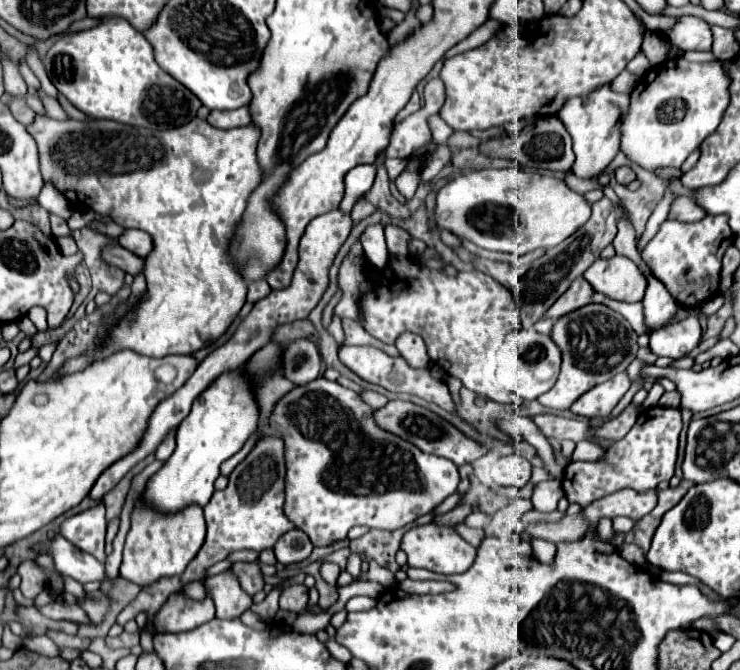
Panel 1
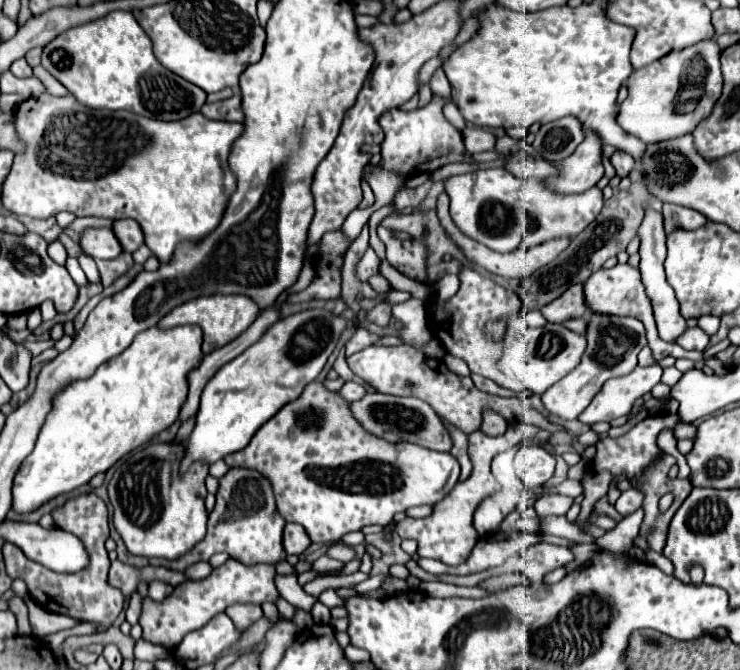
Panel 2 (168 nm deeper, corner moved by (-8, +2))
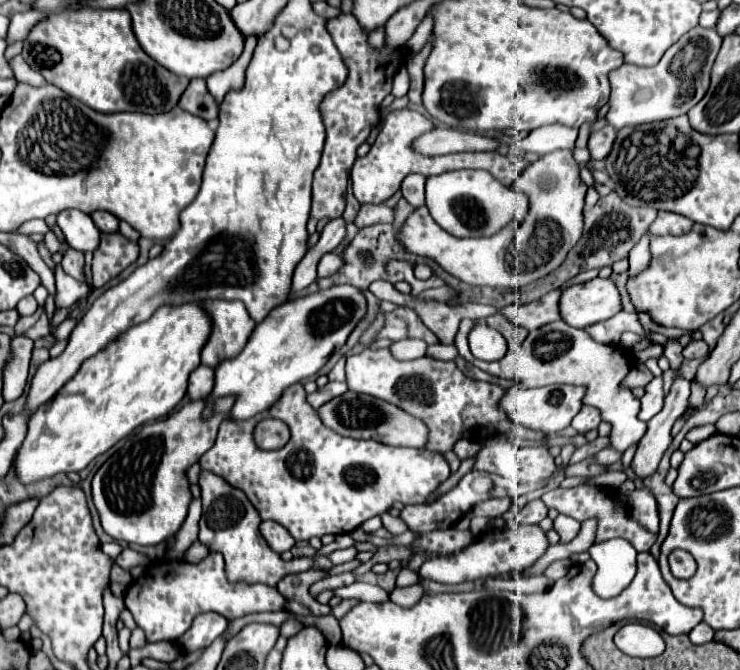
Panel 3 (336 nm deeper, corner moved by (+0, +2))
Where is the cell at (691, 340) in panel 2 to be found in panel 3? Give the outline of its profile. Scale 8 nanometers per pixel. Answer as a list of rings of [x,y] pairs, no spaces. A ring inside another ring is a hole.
[[[691,340],[687,344],[687,348],[683,350],[685,358],[707,358],[709,356],[709,346],[703,340]]]

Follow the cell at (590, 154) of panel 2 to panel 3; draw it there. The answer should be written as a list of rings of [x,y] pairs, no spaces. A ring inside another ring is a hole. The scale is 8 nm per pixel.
[[[557,150],[533,162],[517,178],[517,182],[513,182],[511,188],[517,192],[525,192],[525,196],[529,198],[529,212],[525,220],[517,222],[513,236],[509,236],[511,226],[507,226],[497,236],[455,238],[431,218],[427,206],[421,206],[413,210],[405,220],[405,224],[397,232],[397,242],[409,254],[435,260],[445,272],[471,286],[523,288],[539,278],[545,278],[563,264],[573,244],[577,244],[577,240],[581,238],[587,186],[579,178],[579,166],[573,160],[571,150]],[[529,244],[533,244],[533,250]],[[529,252],[533,252],[533,258],[529,256]]]

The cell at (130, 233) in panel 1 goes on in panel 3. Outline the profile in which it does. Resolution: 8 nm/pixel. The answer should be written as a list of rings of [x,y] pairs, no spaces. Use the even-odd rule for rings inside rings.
[[[91,212],[91,218],[101,232],[117,232],[119,228],[119,220],[109,212]]]

